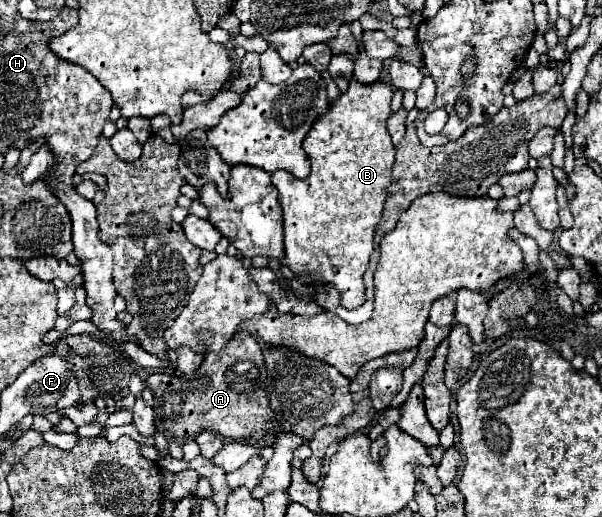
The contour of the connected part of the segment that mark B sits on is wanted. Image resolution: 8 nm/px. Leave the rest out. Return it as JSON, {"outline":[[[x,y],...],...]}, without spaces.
{"outline":[[[354,76],[346,92],[342,92],[326,114],[316,120],[304,138],[304,150],[312,162],[312,172],[306,180],[300,180],[284,170],[272,174],[272,184],[278,190],[278,200],[284,216],[284,264],[294,274],[310,274],[314,280],[326,280],[340,292],[340,304],[348,310],[358,308],[366,302],[366,288],[362,276],[368,268],[370,254],[374,252],[374,230],[380,222],[382,208],[388,196],[388,186],[392,182],[392,164],[394,164],[394,144],[386,128],[388,118],[392,116],[390,108],[392,88],[384,82],[360,84]]]}

